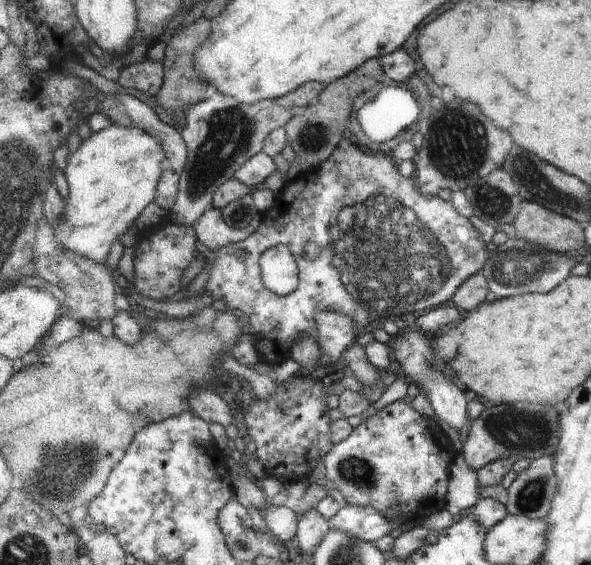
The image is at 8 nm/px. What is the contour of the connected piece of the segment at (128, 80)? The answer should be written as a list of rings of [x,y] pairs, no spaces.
[[[145,59],[142,63],[126,67],[121,72],[118,85],[134,88],[153,97],[162,88],[163,80],[164,69],[162,61],[157,60],[156,62],[152,62]]]

